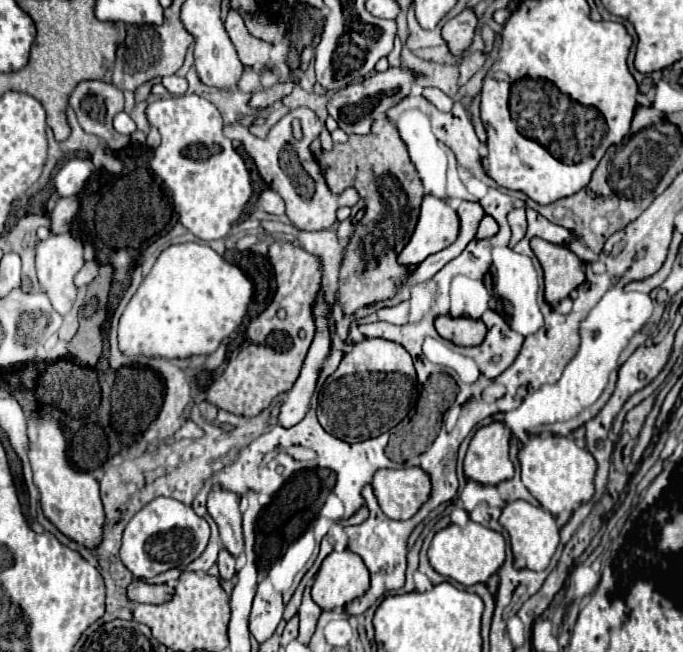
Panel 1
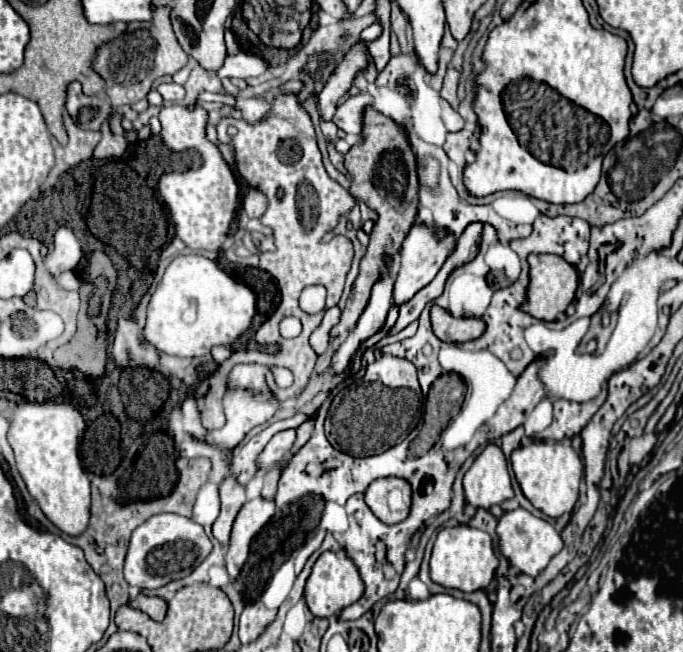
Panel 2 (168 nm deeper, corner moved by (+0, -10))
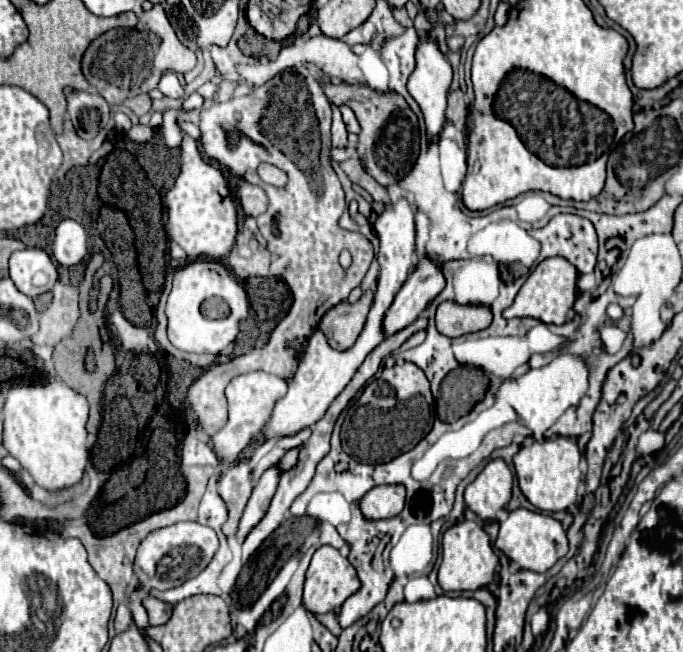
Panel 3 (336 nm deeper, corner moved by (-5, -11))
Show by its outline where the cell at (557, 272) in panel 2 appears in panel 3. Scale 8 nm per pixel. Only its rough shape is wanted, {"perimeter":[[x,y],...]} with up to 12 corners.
{"perimeter":[[545,258],[505,318],[563,324],[577,300],[579,272]]}

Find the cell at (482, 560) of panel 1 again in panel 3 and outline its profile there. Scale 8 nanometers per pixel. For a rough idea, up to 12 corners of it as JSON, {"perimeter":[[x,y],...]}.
{"perimeter":[[463,520],[441,538],[439,586],[477,590],[499,558],[489,534]]}

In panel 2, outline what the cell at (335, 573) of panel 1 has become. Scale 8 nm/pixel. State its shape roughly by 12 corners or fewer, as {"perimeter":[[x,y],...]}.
{"perimeter":[[324,551],[306,579],[316,617],[356,603],[364,583],[346,555]]}

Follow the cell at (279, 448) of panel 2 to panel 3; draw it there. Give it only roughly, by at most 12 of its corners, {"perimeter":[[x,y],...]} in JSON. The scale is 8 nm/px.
{"perimeter":[[279,462],[261,474],[247,502],[237,540],[263,518],[281,476]]}

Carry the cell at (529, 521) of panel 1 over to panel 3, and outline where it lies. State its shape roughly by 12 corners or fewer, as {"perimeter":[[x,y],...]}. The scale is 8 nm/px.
{"perimeter":[[509,512],[495,546],[525,570],[567,554],[555,518]]}

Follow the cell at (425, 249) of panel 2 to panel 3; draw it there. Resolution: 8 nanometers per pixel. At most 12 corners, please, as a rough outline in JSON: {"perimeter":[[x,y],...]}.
{"perimeter":[[419,256],[385,314],[385,334],[411,324],[443,288],[441,266]]}

